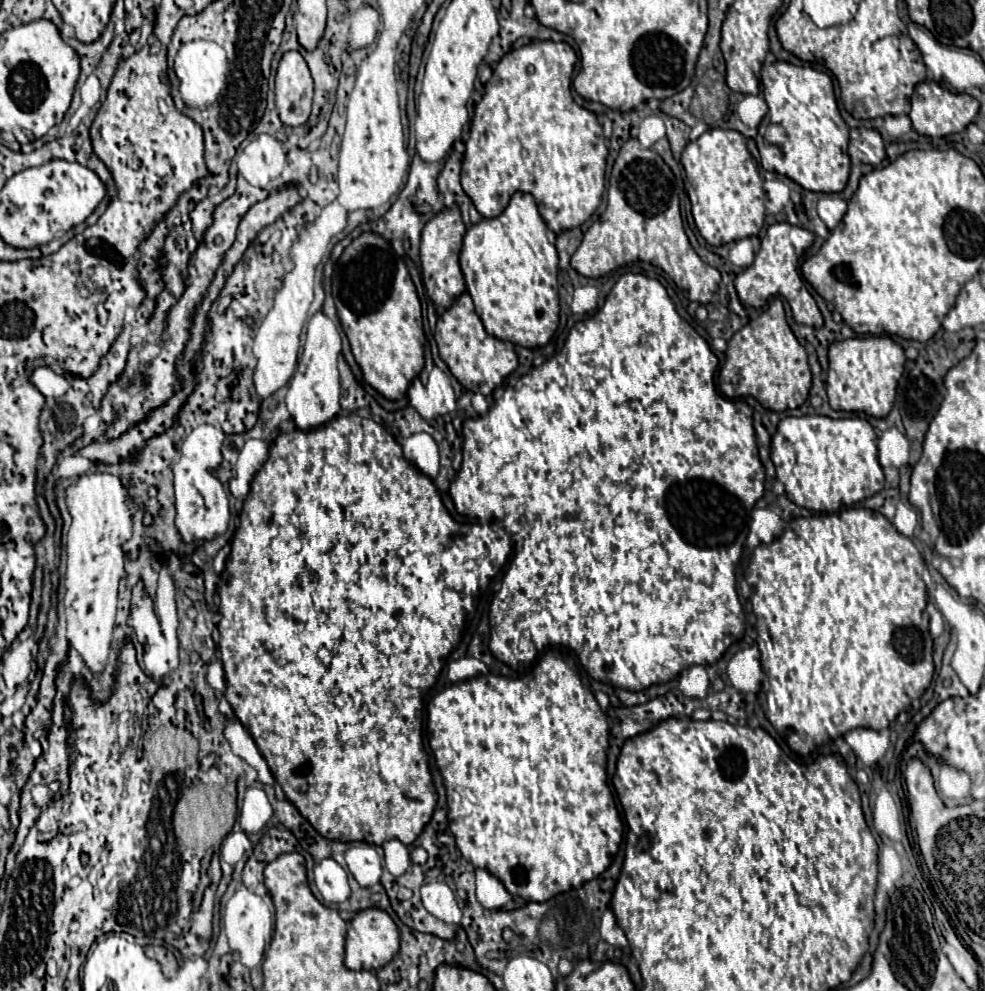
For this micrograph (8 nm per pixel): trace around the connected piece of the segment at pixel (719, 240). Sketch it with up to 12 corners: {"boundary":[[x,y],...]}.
{"boundary":[[709,129],[681,163],[709,245],[757,235],[765,189],[739,131]]}

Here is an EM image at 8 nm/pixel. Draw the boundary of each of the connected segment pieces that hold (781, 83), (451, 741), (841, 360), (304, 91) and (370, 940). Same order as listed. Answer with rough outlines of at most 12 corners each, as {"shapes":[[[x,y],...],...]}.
{"shapes":[[[761,67],[763,169],[843,191],[849,127],[831,77]],[[577,663],[427,705],[461,855],[547,901],[623,839]],[[891,337],[829,347],[835,411],[887,417],[905,365]],[[299,51],[283,53],[275,103],[285,125],[309,119],[313,79]],[[379,907],[349,921],[345,967],[379,969],[399,949],[399,929]]]}

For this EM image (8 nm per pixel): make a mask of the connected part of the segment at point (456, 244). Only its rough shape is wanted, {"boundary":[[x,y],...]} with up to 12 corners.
{"boundary":[[457,205],[421,231],[421,275],[439,311],[465,291]]}

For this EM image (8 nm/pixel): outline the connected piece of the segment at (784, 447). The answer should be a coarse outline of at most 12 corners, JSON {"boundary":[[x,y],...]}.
{"boundary":[[785,417],[771,461],[787,497],[835,513],[883,489],[859,417]]}

